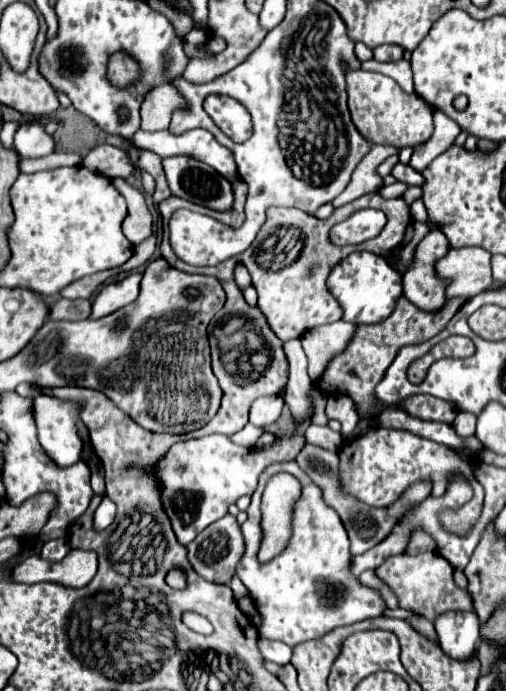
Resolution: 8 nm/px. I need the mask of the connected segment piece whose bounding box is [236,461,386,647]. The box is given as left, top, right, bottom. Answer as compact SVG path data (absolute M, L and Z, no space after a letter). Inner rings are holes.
M274 463L270 465L258 481L258 487L252 495L252 503L246 509L248 519L242 523L242 535L246 543L244 557L236 567L236 575L246 585L254 605L262 617L260 621L260 637L282 641L288 647L298 643L318 639L330 633L336 627L352 625L370 617L380 617L386 609L382 595L376 589L370 589L360 583L360 579L352 577L348 565L352 563L350 555L350 541L346 529L338 517L338 513L328 507L322 499L320 487L312 483L312 479L294 463ZM288 471L302 483L302 497L294 505L294 519L292 519L292 539L282 555L272 559L270 563L260 563L256 559L262 529L260 529L260 497L264 485L274 473Z

